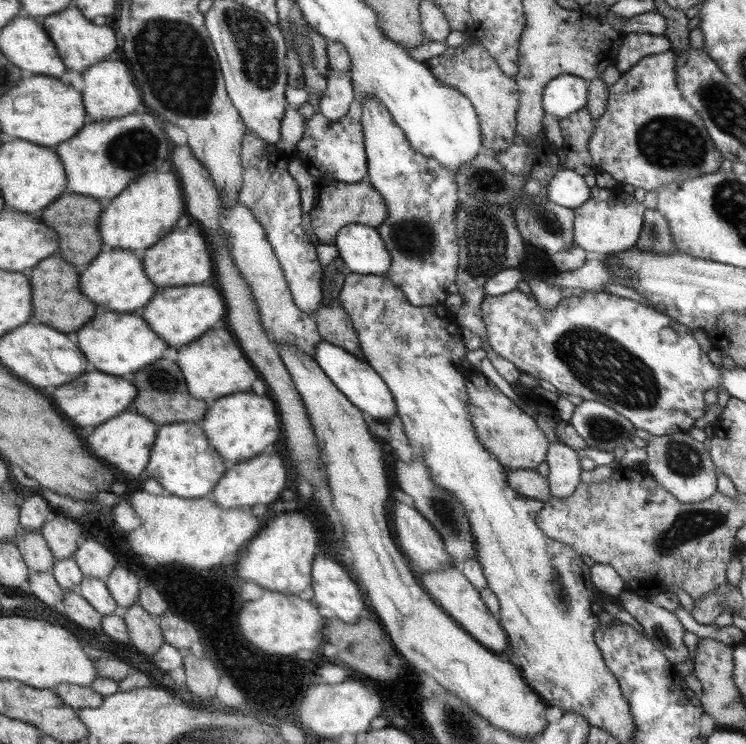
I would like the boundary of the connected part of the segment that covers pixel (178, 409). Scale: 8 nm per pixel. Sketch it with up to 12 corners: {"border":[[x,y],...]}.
{"border":[[162,358],[134,374],[129,410],[160,425],[200,423],[210,401]]}

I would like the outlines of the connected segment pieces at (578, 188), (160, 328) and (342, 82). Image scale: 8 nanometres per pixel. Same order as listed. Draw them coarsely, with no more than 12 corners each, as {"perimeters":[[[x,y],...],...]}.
{"perimeters":[[[565,167],[550,181],[551,202],[574,210],[590,200],[580,173]],[[159,289],[141,317],[178,349],[226,312],[220,289]],[[331,70],[318,112],[330,121],[356,98],[352,74]]]}

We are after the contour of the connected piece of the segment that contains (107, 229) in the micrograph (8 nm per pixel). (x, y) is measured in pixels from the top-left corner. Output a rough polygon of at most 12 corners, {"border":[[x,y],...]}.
{"border":[[174,172],[105,202],[105,245],[142,250],[172,233],[185,192]]}

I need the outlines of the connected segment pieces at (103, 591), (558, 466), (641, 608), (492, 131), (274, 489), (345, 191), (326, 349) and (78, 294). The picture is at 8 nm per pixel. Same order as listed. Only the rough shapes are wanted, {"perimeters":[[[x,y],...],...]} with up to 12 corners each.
{"perimeters":[[[85,577],[73,592],[102,616],[124,613],[103,580]],[[551,442],[551,497],[568,498],[585,474],[578,452]],[[626,590],[617,599],[676,666],[690,658],[675,612]],[[479,42],[424,62],[471,99],[482,148],[518,141],[520,90]],[[260,454],[228,466],[212,496],[222,510],[270,504],[288,468]],[[316,179],[316,241],[348,225],[381,226],[389,204],[367,180]],[[322,340],[313,359],[369,419],[396,401],[365,360]],[[56,254],[33,266],[34,315],[74,334],[97,314],[80,268]]]}

